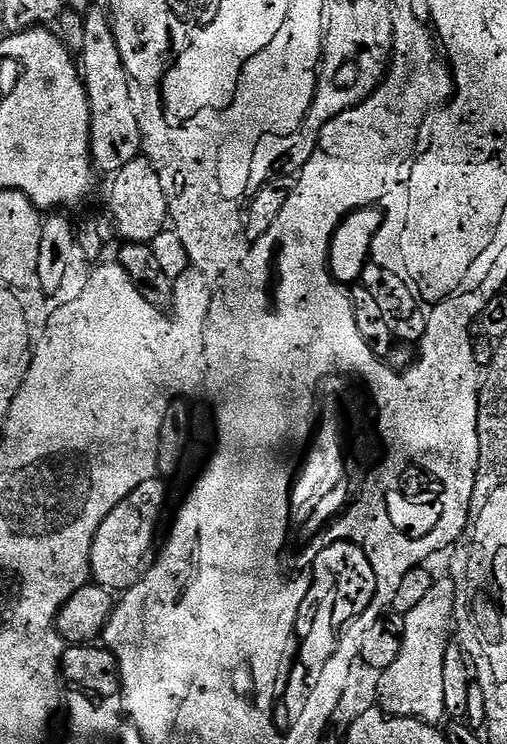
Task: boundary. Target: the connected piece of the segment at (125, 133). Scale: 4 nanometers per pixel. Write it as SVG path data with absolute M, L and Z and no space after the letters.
M92 10L84 16L84 24L82 75L88 90L88 101L92 107L92 161L101 173L115 174L122 170L122 166L126 166L126 162L137 159L142 152L138 108L135 103L132 105L134 88L120 57L111 19L103 11Z

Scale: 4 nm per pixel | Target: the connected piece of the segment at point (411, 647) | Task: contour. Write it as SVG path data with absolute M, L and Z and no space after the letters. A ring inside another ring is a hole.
M451 577L435 579L430 591L418 602L414 610L410 610L403 617L404 637L402 650L398 650L398 658L388 668L380 673L379 682L379 707L389 716L401 716L411 720L420 720L424 724L439 725L440 719L445 719L446 690L442 687L442 674L448 646L454 636L454 621L456 619L456 587Z

